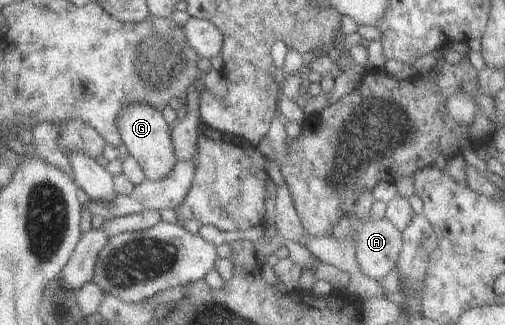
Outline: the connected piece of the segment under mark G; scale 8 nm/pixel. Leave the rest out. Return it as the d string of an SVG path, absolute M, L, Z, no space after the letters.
M125 104L119 112L119 116L115 119L117 132L120 136L121 143L126 148L126 154L131 155L140 166L144 174L144 178L150 181L161 180L177 162L170 142L170 127L165 123L161 111L152 106L145 106L144 104Z

